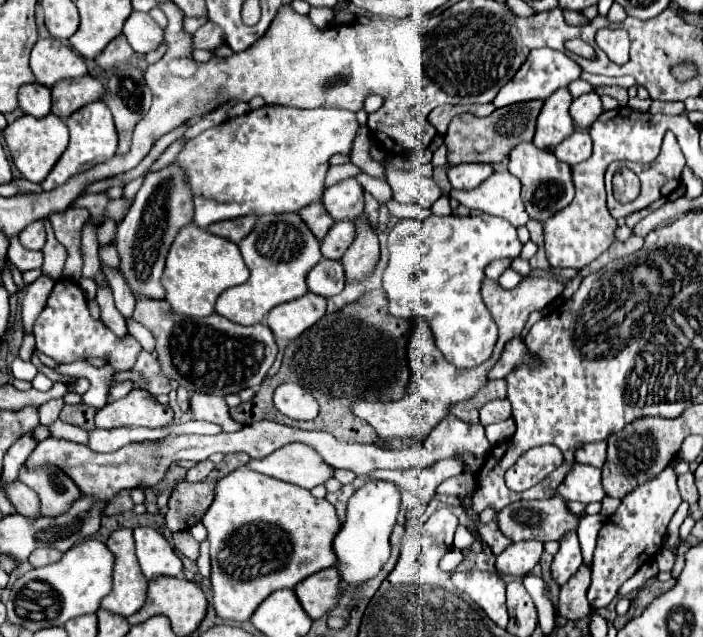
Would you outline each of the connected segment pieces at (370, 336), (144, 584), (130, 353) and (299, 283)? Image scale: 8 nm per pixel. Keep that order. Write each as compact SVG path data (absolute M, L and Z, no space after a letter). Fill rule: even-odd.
M374 290L366 292L358 302L334 314L326 314L322 320L318 320L312 328L308 328L308 332L304 332L302 336L298 336L288 344L278 374L264 378L258 394L250 402L242 402L240 406L230 408L232 420L240 424L252 424L256 420L274 420L294 428L324 430L336 436L336 440L348 443L376 443L378 434L366 420L352 416L352 404L358 402L360 398L368 402L400 400L402 396L406 396L410 380L406 352L408 352L408 340L412 336L412 322L390 316L386 304L388 304L386 292ZM298 356L302 356L302 370ZM300 380L302 386L320 404L318 418L310 422L298 422L286 418L282 412L276 410L272 402L272 394L282 382L300 382Z
M122 528L112 532L112 536L106 540L106 546L116 558L114 588L102 600L100 608L128 618L144 606L146 590L148 590L148 580L144 578L136 560L132 530Z
M68 278L56 280L48 296L46 308L36 318L34 338L36 338L36 348L44 352L46 356L54 358L58 364L70 364L70 362L88 360L88 358L102 358L116 372L132 370L138 354L142 352L140 342L132 334L116 336L110 332L108 326L104 326L102 320L94 320L88 312L88 300L80 284Z
M298 214L260 216L254 230L238 244L238 248L250 270L250 278L240 286L224 290L216 302L216 312L244 326L264 322L266 314L274 306L304 296L308 292L306 274L316 262L322 260L316 236L308 230Z

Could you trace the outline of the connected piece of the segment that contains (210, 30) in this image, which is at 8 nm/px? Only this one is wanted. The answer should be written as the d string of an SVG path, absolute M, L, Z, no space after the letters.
M208 20L192 36L192 50L200 50L200 48L214 50L222 42L224 42L224 32L220 32L220 26L216 26L216 24L212 24L212 20Z

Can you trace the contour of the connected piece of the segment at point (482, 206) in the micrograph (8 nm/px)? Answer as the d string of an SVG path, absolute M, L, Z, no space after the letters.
M494 172L472 192L452 190L452 198L468 208L500 216L516 228L530 220L530 216L524 212L524 202L520 200L520 180L516 180L510 172Z

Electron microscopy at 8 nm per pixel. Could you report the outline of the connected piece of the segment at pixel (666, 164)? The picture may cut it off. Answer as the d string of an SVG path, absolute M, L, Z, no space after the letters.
M666 132L666 136L664 136L664 144L662 144L662 150L660 150L658 158L656 158L654 162L650 162L648 166L644 166L644 164L632 164L632 162L622 162L622 166L630 168L630 170L640 178L640 182L642 182L642 192L640 192L640 196L638 196L634 202L630 202L630 204L620 204L620 202L616 202L612 189L612 179L616 172L616 164L615 162L610 164L605 173L607 206L608 210L610 210L610 214L612 214L614 218L626 218L626 216L630 216L632 212L638 212L638 210L650 206L654 200L658 200L658 198L666 198L670 192L674 192L674 190L680 186L680 174L682 174L684 164L686 164L684 154L682 154L682 150L680 150L680 146L678 146L678 142L676 142L676 136L674 136L672 132Z

